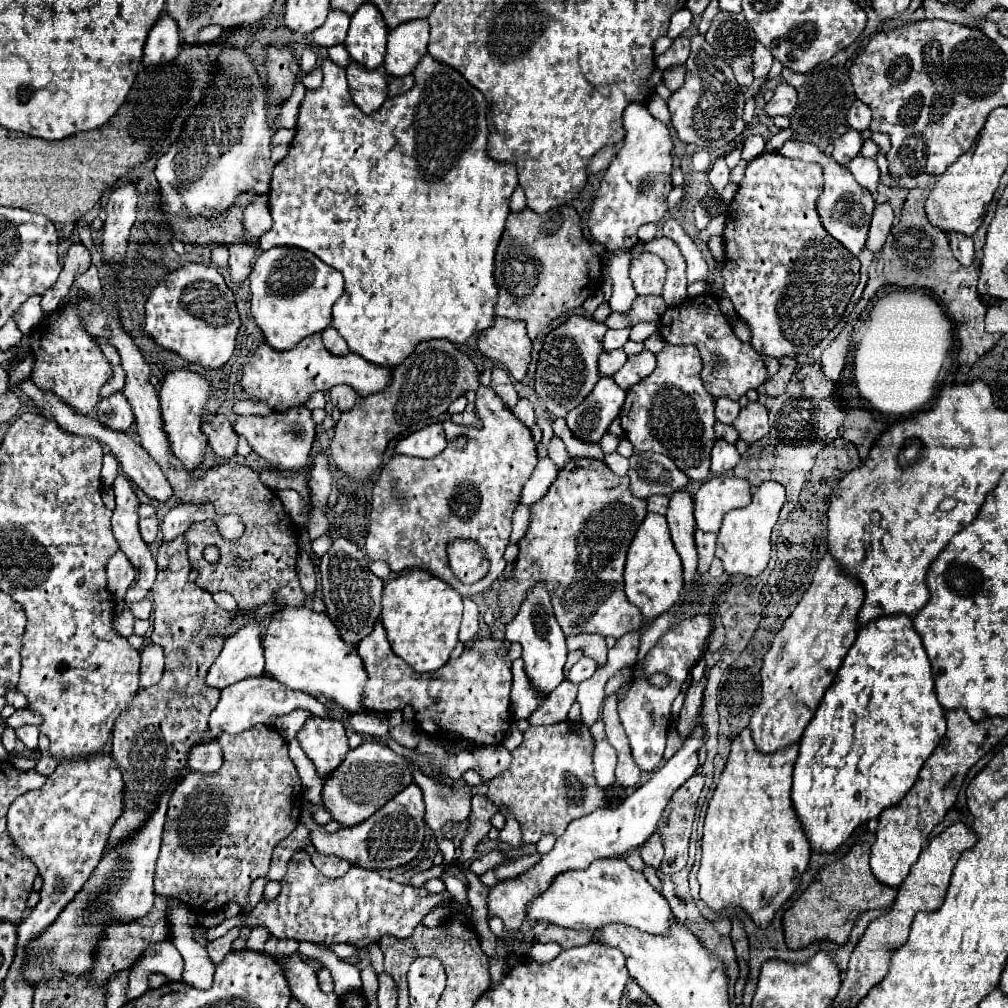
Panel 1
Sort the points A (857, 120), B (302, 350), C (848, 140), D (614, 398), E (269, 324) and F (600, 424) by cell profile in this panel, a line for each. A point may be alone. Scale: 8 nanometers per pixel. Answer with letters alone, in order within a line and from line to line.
A
B
C
D F
E

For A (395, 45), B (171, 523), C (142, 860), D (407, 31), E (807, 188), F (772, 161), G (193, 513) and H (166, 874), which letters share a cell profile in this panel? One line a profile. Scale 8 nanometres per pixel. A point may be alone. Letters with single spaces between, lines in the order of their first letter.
A D
B G
C
E F
H

